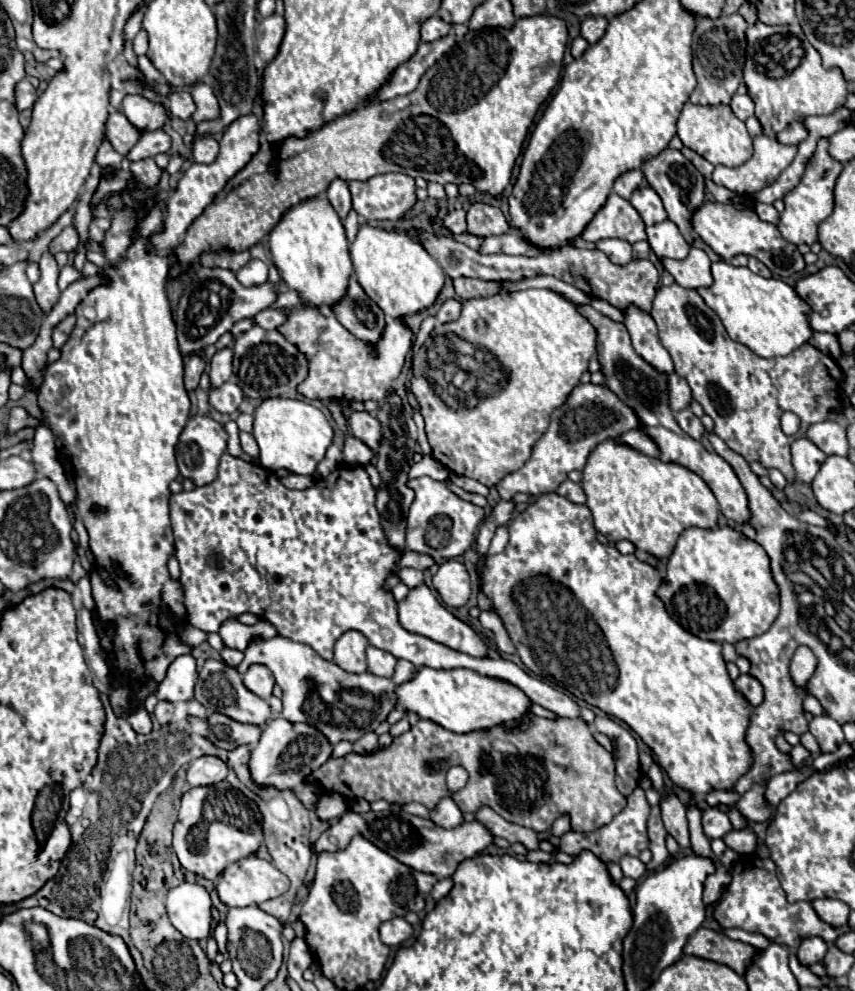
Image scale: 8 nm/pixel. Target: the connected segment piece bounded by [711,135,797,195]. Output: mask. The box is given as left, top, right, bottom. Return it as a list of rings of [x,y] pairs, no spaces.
[[[759,135],[753,139],[753,157],[749,161],[745,161],[743,165],[735,167],[735,169],[729,169],[729,167],[723,167],[723,165],[717,165],[711,179],[715,185],[723,185],[739,195],[753,195],[757,191],[761,191],[763,187],[771,185],[777,181],[777,177],[781,175],[781,171],[785,171],[791,161],[795,159],[797,155],[797,147],[795,145],[781,145],[777,139],[773,137],[767,137],[767,135]]]

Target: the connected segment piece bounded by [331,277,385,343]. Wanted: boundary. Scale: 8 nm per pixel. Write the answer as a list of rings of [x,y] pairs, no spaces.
[[[355,277],[349,279],[343,299],[339,299],[331,307],[331,311],[343,327],[347,327],[355,337],[363,341],[375,343],[375,339],[379,339],[379,335],[383,333],[383,311],[367,297],[367,293],[361,289]]]

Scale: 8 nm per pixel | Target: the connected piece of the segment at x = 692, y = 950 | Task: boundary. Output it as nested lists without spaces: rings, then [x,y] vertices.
[[[701,927],[689,937],[683,951],[687,955],[695,955],[701,959],[709,959],[709,961],[727,965],[735,973],[745,975],[747,963],[751,961],[751,951],[755,951],[755,947],[741,943],[741,941],[731,941],[719,931]]]

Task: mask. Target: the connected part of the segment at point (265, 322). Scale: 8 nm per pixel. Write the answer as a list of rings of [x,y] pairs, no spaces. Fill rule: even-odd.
[[[263,309],[253,317],[255,325],[259,325],[261,329],[277,329],[279,323],[283,323],[283,319],[285,315],[279,313],[277,309]]]

